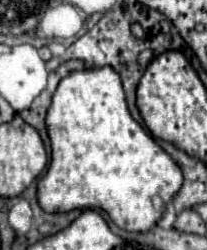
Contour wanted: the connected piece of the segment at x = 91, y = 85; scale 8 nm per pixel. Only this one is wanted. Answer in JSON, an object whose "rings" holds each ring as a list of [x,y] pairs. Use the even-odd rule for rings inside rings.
{"rings":[[[111,67],[69,73],[57,87],[53,103],[49,107],[49,139],[51,139],[51,163],[47,173],[37,185],[39,205],[47,213],[67,213],[73,209],[103,209],[111,221],[127,231],[147,233],[157,225],[161,213],[153,207],[153,197],[159,195],[165,203],[179,193],[183,185],[181,167],[173,157],[163,151],[155,139],[131,117],[121,77]]]}

